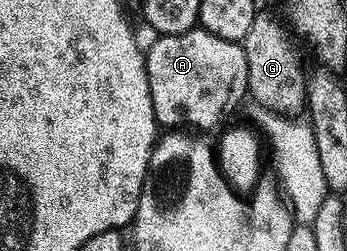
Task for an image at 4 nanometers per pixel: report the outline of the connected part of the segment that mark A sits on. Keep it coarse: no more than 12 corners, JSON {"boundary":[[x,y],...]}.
{"boundary":[[196,26],[145,54],[156,125],[211,130],[247,91],[242,43]]}

